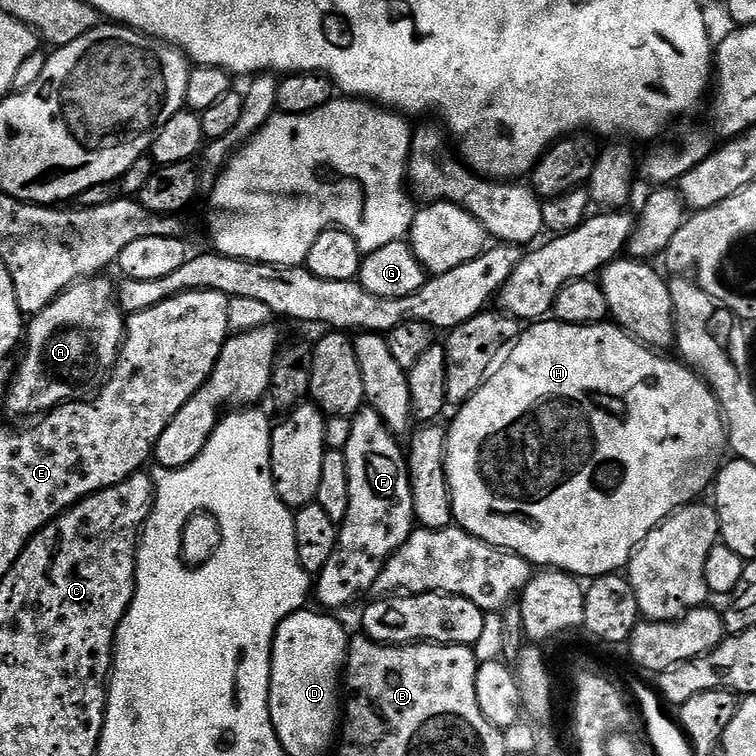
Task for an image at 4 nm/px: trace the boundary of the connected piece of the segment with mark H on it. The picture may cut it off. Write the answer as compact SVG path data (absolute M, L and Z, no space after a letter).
M545 318L529 323L509 347L503 363L465 404L459 405L457 412L460 413L453 418L452 425L447 425L444 473L448 479L448 497L452 500L453 521L474 538L495 548L505 548L544 570L571 572L577 578L595 578L627 569L628 561L650 530L679 508L699 501L707 488L709 491L726 456L726 425L715 394L699 372L679 359L667 360L664 356L667 355L640 343L612 322L564 324L555 318Z

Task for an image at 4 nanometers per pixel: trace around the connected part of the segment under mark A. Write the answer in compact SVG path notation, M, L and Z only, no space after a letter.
M97 274L64 289L27 321L22 337L24 357L20 365L15 365L12 383L8 385L8 396L2 401L2 407L10 415L24 416L27 412L47 414L59 404L80 402L91 397L105 383L106 377L116 366L116 357L120 355L120 346L124 340L126 316L120 311L117 296L117 285L112 285L104 274Z

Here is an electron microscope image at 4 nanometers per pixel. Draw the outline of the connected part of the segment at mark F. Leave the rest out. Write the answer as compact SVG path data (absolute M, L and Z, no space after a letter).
M367 406L361 408L351 417L351 422L350 442L346 442L342 449L350 478L350 506L346 510L346 518L338 525L334 554L330 554L330 562L326 562L314 580L314 596L320 599L319 607L324 610L344 608L354 603L364 591L367 593L384 569L384 563L408 541L414 531L412 487L408 481L405 449L396 445L397 437L384 425L374 409Z

